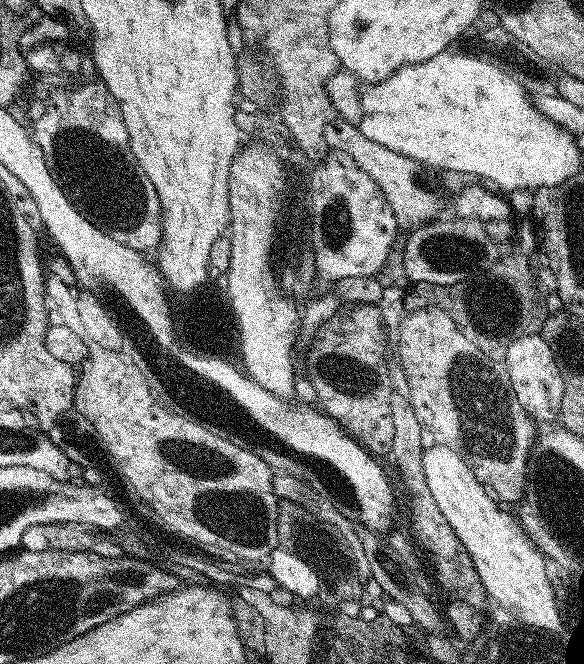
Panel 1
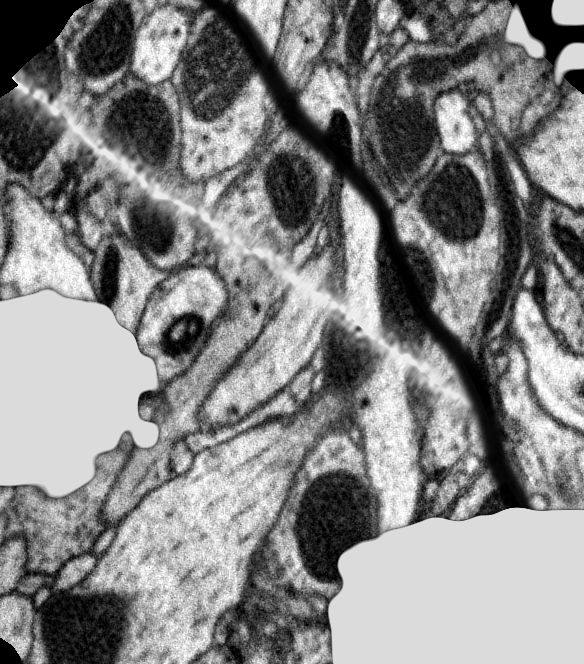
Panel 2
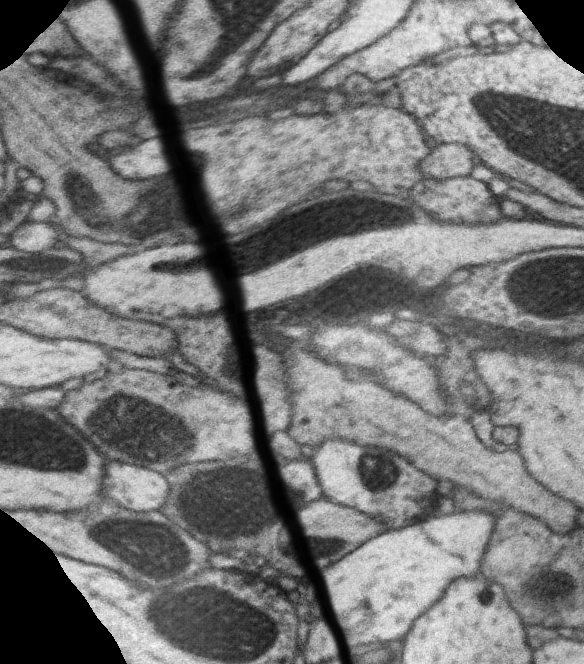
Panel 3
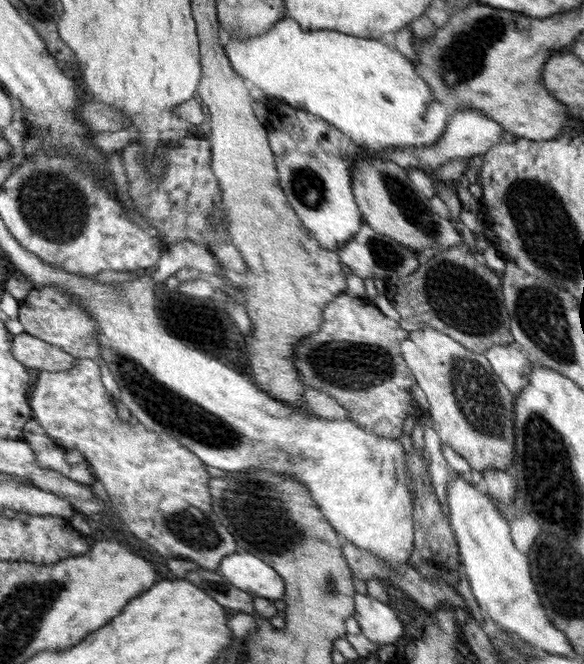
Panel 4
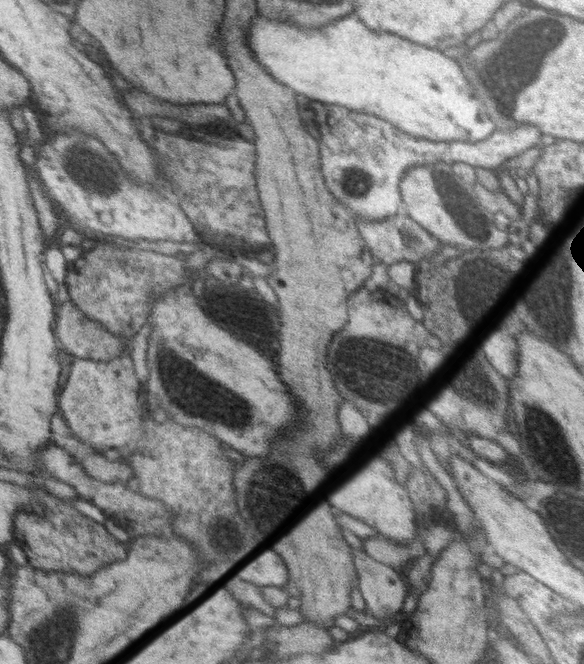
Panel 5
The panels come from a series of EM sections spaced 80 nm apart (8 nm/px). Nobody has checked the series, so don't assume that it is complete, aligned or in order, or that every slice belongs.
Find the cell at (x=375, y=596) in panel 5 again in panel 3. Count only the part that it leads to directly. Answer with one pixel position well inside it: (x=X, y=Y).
(x=32, y=237)

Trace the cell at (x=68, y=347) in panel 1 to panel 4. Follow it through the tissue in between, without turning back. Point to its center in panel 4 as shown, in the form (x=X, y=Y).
(x=34, y=353)

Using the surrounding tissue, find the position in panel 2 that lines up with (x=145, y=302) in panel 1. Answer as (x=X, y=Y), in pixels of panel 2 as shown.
(x=390, y=415)

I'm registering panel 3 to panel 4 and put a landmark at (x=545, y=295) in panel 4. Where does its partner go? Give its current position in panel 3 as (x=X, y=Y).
(x=167, y=574)

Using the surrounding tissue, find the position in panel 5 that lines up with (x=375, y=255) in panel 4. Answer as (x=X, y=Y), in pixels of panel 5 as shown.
(x=406, y=240)

